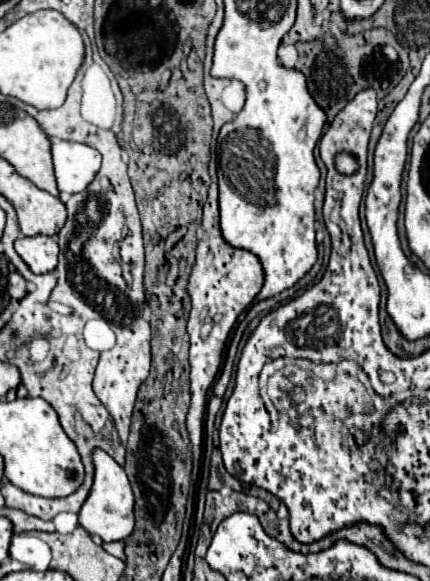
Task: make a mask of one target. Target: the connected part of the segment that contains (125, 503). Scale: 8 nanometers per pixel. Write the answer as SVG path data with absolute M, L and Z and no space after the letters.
M99 448L93 452L93 462L95 462L95 482L93 482L89 500L85 500L79 512L79 524L91 536L99 536L103 542L127 540L135 528L135 496L133 496L129 478L125 470L107 452Z

